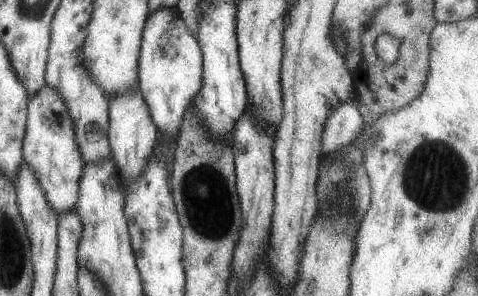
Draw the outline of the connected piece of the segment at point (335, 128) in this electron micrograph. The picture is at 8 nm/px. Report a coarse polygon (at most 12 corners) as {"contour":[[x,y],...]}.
{"contour":[[352,95],[327,116],[321,154],[352,144],[363,116]]}

